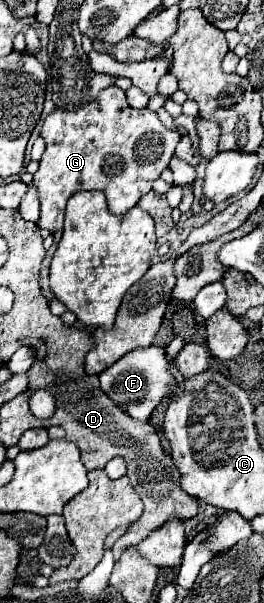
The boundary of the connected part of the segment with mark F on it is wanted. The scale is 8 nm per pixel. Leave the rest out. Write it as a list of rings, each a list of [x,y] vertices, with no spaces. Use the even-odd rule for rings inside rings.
[[[158,345],[134,349],[120,357],[110,369],[106,369],[100,375],[100,387],[102,391],[120,407],[126,415],[134,417],[136,421],[148,421],[152,411],[174,393],[176,379],[170,367],[170,361],[166,357],[166,349]]]

